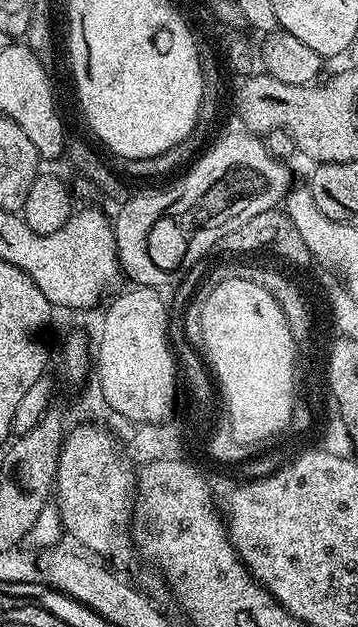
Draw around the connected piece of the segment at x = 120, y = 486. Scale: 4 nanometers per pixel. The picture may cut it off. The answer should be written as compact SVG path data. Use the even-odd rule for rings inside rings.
M80 425L84 426L76 426L73 430L71 427L67 433L58 460L54 503L60 512L63 533L97 559L128 562L132 554L134 558L130 519L134 514L137 471L132 471L133 463L125 447L106 425Z

